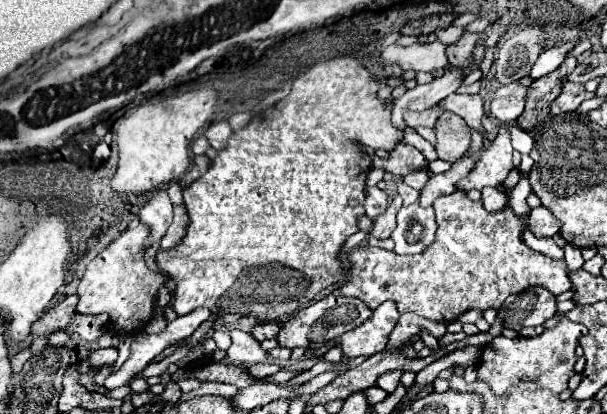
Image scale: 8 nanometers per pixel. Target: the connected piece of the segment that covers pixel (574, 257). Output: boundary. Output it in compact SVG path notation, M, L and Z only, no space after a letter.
M569 243L564 247L564 259L568 269L571 271L580 269L585 262L581 254L581 249L573 247L573 245L569 245Z

